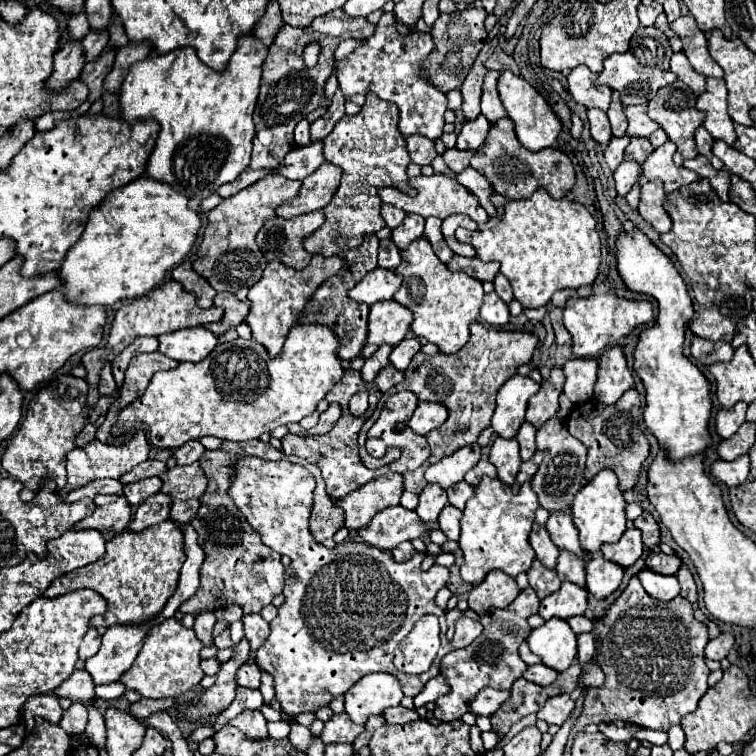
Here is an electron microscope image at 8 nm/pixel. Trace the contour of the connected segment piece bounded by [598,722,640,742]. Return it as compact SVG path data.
M598 724L598 730L602 734L606 734L610 740L616 740L616 742L630 742L632 740L632 734L636 730L640 730L638 726L624 726L624 728L618 728L614 724Z

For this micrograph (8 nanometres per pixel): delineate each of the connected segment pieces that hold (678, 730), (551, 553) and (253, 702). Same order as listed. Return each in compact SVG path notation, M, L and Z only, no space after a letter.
M674 725L668 730L668 746L672 750L680 750L685 743L685 734L680 725Z
M532 524L532 532L530 532L530 546L536 552L536 558L546 566L546 568L554 568L556 560L558 560L558 548L554 546L554 542L550 540L548 532L544 526L540 524Z
M238 688L238 696L232 700L230 708L226 708L226 712L222 712L216 722L214 722L214 728L220 730L224 724L230 722L230 718L238 716L240 712L244 710L258 710L260 706L264 704L262 700L262 694L260 690L250 690L250 688Z

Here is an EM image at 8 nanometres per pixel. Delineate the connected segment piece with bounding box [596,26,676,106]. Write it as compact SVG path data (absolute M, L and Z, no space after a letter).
M654 26L636 30L636 36L630 40L630 50L626 54L612 54L604 60L604 70L598 74L596 84L606 84L612 90L620 92L620 100L624 106L630 104L648 104L662 86L668 86L676 80L676 76L668 68L668 60L672 58L672 48L668 38L656 30Z

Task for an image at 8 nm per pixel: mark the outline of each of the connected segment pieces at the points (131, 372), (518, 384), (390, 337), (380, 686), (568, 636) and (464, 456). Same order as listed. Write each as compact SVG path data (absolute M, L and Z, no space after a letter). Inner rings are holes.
M152 352L152 354L138 354L134 356L134 360L130 362L128 370L126 370L126 380L120 388L120 396L118 400L110 406L106 420L114 422L118 412L124 410L126 406L130 406L136 398L140 398L148 386L148 382L152 380L154 372L160 370L168 370L168 368L176 368L180 362L172 360L160 352Z
M512 376L496 396L496 410L492 416L492 430L502 438L514 438L524 422L528 398L538 392L538 384L528 376Z
M394 300L370 306L368 338L366 344L362 346L362 356L370 358L382 344L396 346L408 336L410 324L412 324L412 312L406 306L396 304Z
M368 674L346 692L346 714L356 724L366 724L368 716L382 714L402 700L402 684L392 674Z
M552 618L544 626L532 630L528 646L542 658L542 664L556 672L568 670L576 658L576 634L562 618Z
M480 444L464 446L462 450L454 452L452 456L446 456L440 462L436 462L434 466L430 466L426 470L426 480L440 484L446 490L456 482L462 482L464 474L472 466L476 466L478 460L480 460Z

